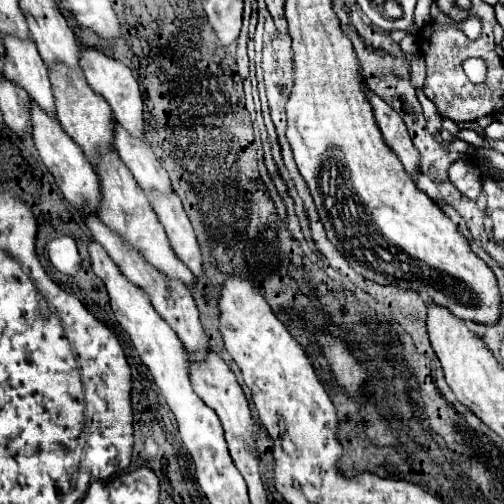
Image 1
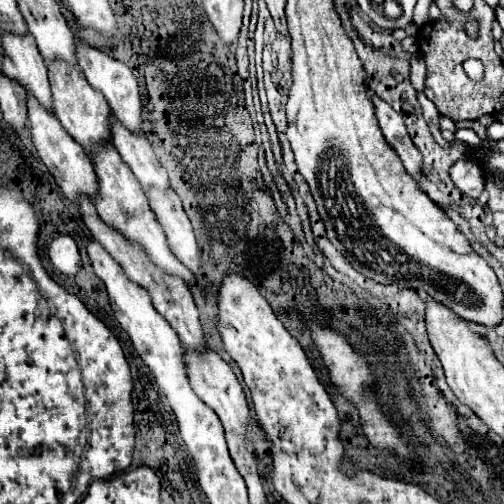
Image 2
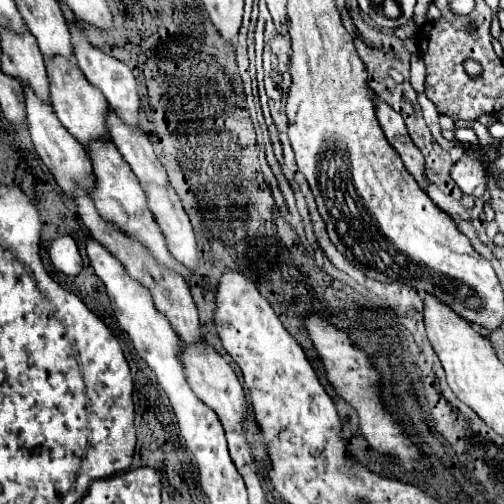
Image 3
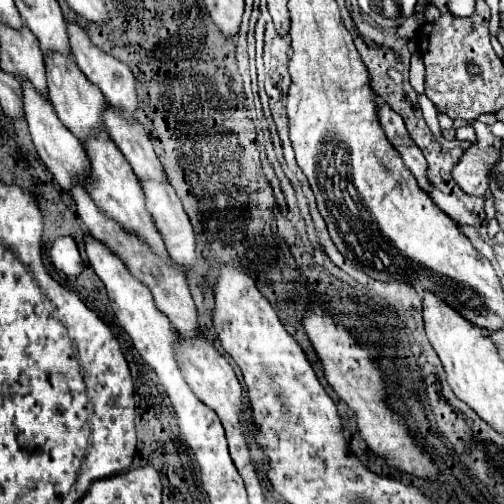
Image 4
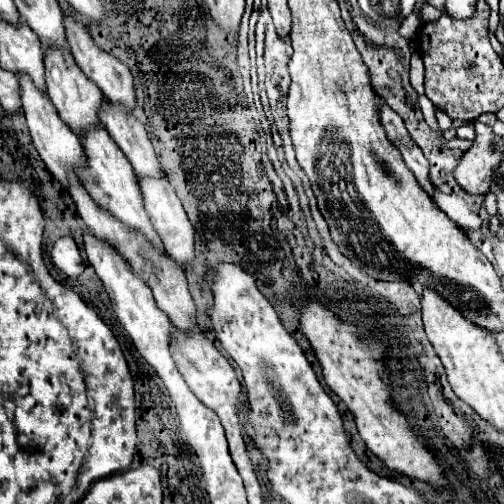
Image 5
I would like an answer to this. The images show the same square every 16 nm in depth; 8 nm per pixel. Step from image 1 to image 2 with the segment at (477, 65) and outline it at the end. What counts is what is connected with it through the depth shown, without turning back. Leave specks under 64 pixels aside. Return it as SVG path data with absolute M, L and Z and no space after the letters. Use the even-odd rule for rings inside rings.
M470 58L464 62L464 72L468 74L470 80L484 80L484 64L482 60Z

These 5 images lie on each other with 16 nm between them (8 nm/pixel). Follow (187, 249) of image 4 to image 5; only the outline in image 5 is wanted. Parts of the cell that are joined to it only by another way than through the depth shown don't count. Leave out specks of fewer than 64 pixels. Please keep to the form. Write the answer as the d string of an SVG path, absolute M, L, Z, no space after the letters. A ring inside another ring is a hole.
M140 180L140 188L144 192L144 206L148 208L148 216L152 216L152 224L156 224L156 232L164 240L166 252L180 264L190 266L196 260L196 246L194 246L194 228L182 208L180 198L176 196L170 182L164 180Z

